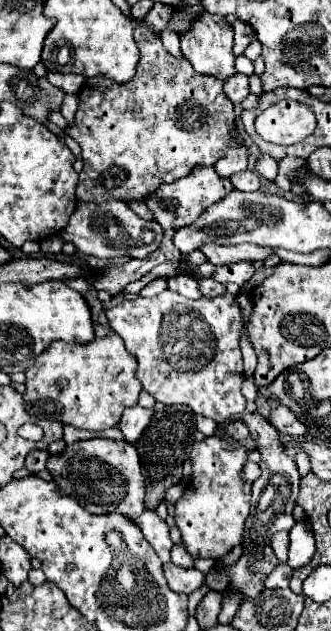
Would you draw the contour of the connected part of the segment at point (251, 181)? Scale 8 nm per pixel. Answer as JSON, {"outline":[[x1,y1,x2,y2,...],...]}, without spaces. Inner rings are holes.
{"outline":[[239,171,239,173,233,173,231,177,229,177,229,181,233,183,233,187,235,189,239,189,239,191,257,191,259,187,261,187,261,179,259,179,259,175,255,173,255,171]]}

